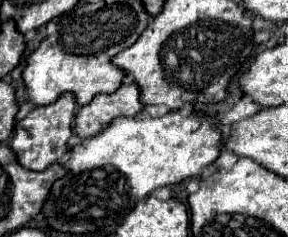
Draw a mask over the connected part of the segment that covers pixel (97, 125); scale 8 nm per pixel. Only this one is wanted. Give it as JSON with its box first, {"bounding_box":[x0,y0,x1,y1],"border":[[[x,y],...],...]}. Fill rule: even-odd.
{"bounding_box":[74,84,144,138],"border":[[[124,84],[118,92],[112,94],[98,94],[90,104],[80,106],[76,114],[74,132],[80,138],[92,138],[104,128],[110,126],[114,118],[120,116],[136,116],[144,110],[140,100],[138,84]]]}

